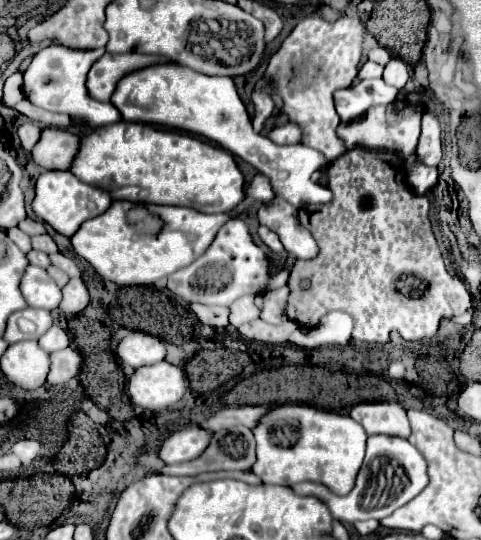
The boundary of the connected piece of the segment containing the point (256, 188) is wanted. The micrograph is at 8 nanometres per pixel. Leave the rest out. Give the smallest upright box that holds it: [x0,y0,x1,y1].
[234,173,274,217]

